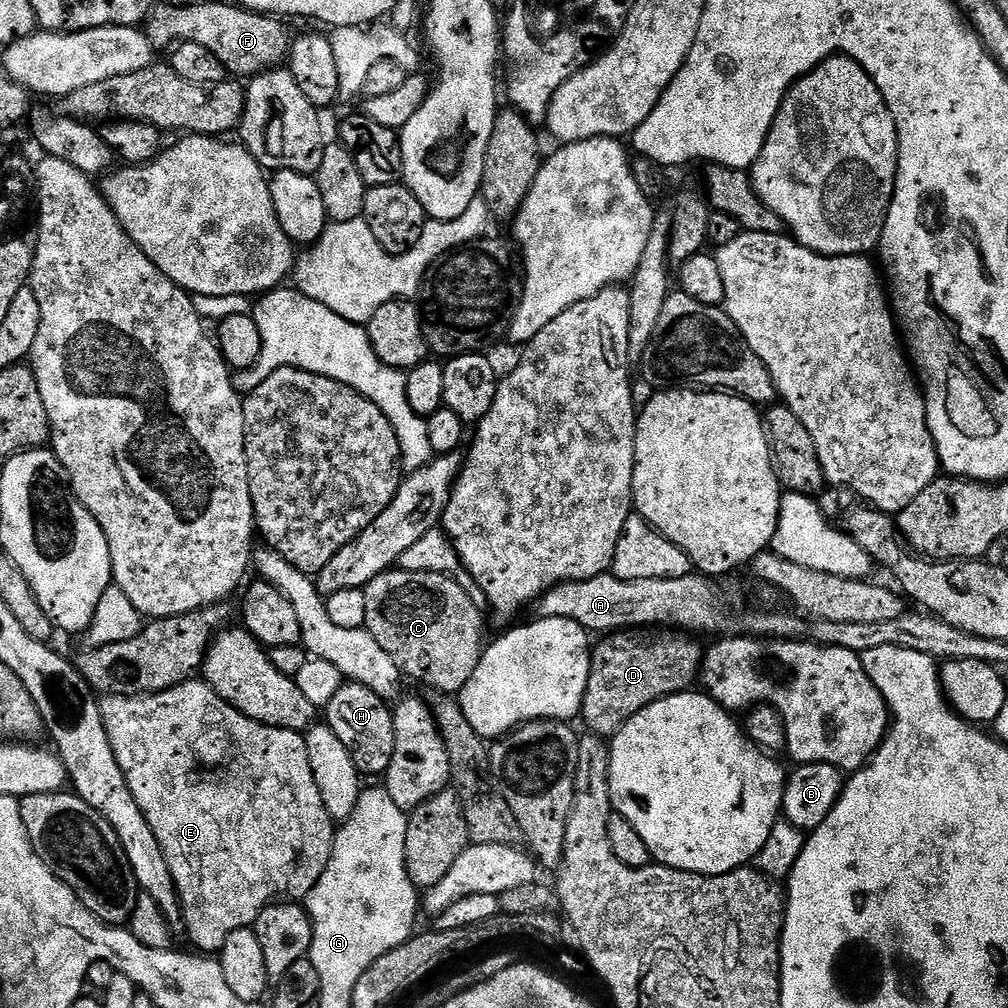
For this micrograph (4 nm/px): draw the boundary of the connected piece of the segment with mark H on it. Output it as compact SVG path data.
M344 683L330 698L326 709L326 722L338 734L338 742L350 750L350 758L354 758L354 766L365 777L383 777L390 766L390 758L394 758L394 722L393 709L389 701L383 700L374 690L361 684Z

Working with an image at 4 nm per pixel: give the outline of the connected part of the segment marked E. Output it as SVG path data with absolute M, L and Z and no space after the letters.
M193 678L165 692L150 692L146 696L105 696L100 700L100 709L106 734L110 734L110 746L114 748L114 754L118 758L118 766L122 766L130 794L134 794L134 802L142 806L142 814L146 814L146 822L150 822L150 830L154 830L154 838L158 838L162 854L166 854L170 874L180 895L182 928L188 931L193 949L204 954L219 953L231 932L253 927L262 910L269 904L276 901L300 902L307 898L310 890L314 890L318 878L322 878L322 870L326 870L330 862L334 821L322 802L318 782L314 782L314 770L310 770L310 754L306 754L306 742L301 733L266 726L246 718L200 678Z

